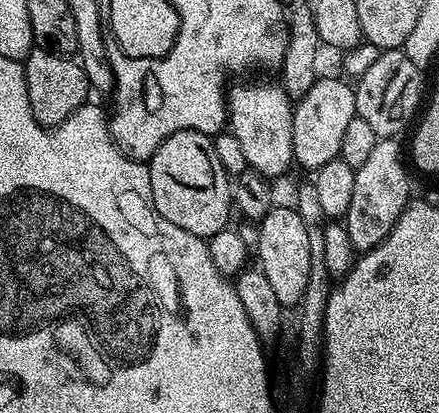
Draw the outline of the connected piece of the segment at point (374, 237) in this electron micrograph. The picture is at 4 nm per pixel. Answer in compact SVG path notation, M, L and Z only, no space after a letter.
M396 137L379 138L373 153L366 159L366 163L362 163L362 167L355 169L354 192L350 198L350 207L345 211L342 218L342 223L346 227L346 231L350 231L350 243L354 243L357 251L367 251L378 247L378 243L382 243L382 239L386 239L386 235L390 235L394 223L398 223L402 211L408 206L410 200L410 194L408 194L409 166L406 161L406 166L404 166L404 161L400 158L398 142L399 140Z

